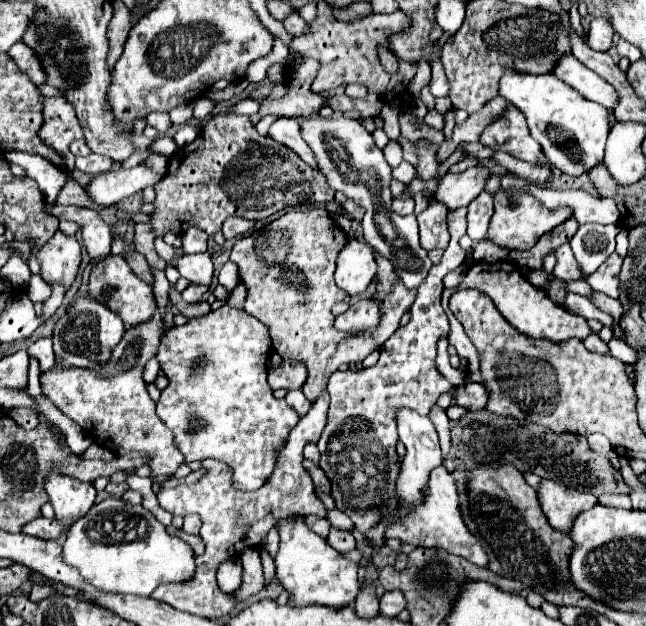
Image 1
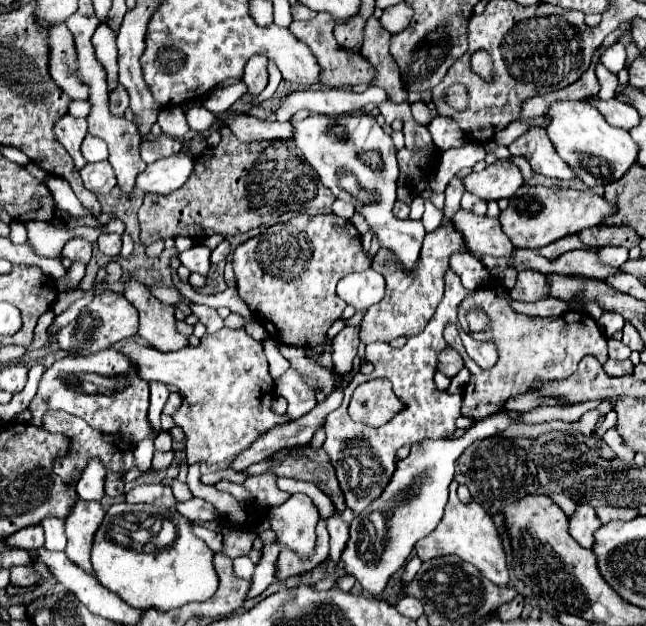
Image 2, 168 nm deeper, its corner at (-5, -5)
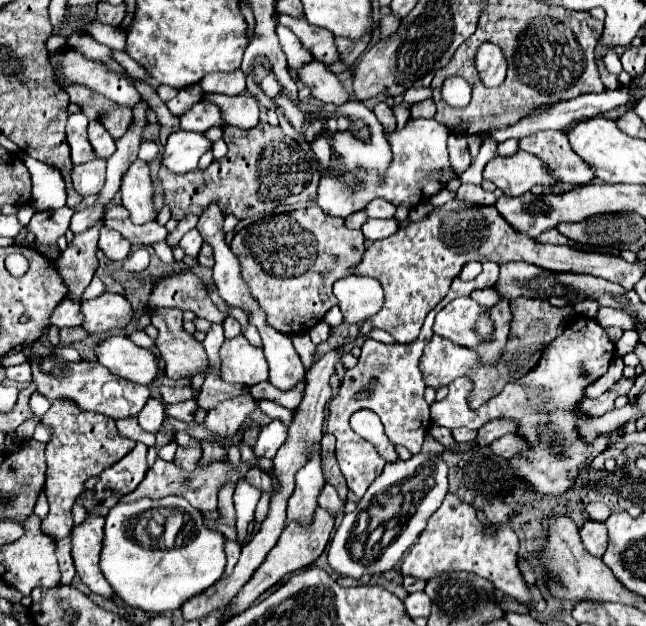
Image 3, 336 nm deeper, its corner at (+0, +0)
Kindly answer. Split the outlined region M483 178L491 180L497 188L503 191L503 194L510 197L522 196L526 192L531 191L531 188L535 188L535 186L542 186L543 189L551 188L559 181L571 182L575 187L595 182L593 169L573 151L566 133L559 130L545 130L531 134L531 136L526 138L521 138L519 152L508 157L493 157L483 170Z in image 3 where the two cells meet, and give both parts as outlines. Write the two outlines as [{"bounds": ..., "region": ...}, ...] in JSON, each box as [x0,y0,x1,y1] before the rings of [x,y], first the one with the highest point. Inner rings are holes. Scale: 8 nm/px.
[{"bounds":[520,130,595,187],"region":[[[545,130],[521,138],[520,150],[545,161],[561,182],[571,182],[575,187],[595,182],[593,169],[573,151],[563,131]]]},{"bounds":[483,149,560,197],"region":[[[519,149],[513,156],[493,157],[483,170],[483,178],[489,179],[493,184],[510,197],[522,196],[526,192],[531,191],[535,186],[551,188],[560,180],[550,173],[550,166],[545,161],[537,159],[537,156]]]}]

